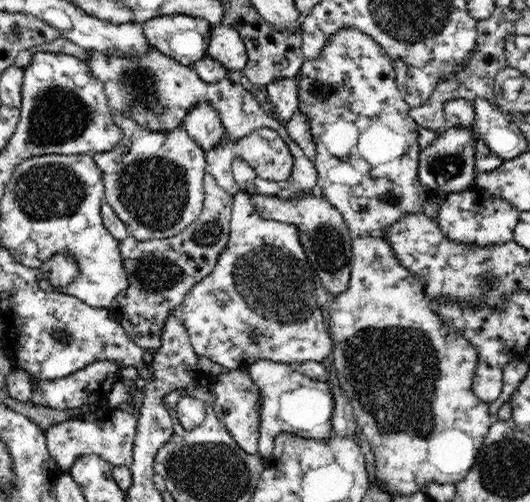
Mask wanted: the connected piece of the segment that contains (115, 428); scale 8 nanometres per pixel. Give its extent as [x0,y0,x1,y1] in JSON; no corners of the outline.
[45,408,138,472]

